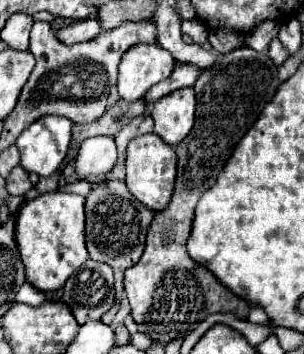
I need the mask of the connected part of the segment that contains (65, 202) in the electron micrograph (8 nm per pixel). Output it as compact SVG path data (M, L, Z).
M48 192L26 200L16 222L16 244L26 268L26 280L42 292L54 292L66 278L88 260L84 242L84 196L66 192Z

